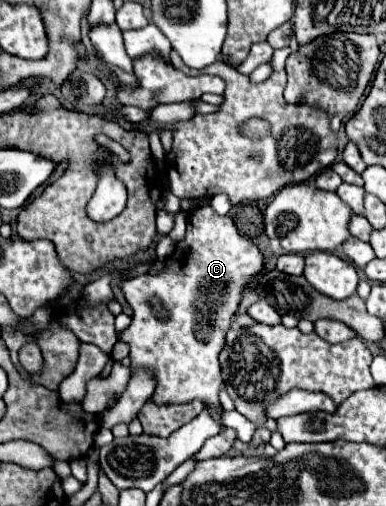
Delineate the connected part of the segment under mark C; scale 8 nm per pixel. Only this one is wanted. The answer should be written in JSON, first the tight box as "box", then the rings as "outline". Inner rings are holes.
{"box":[119,205,263,427],"outline":[[[201,205],[187,215],[187,235],[181,243],[177,243],[173,255],[167,259],[167,269],[159,275],[133,277],[121,285],[125,299],[133,309],[133,323],[119,333],[119,341],[129,345],[131,371],[137,371],[141,367],[153,373],[155,391],[149,399],[151,403],[155,405],[191,403],[199,399],[201,403],[205,403],[209,415],[223,427],[221,421],[223,407],[217,397],[223,381],[221,381],[221,369],[217,357],[219,351],[223,349],[223,339],[231,325],[231,317],[237,311],[241,291],[251,281],[251,277],[261,271],[261,267],[263,267],[261,251],[249,239],[239,235],[233,219],[229,215],[225,217],[217,215],[209,205]],[[153,297],[159,299],[161,305],[165,307],[167,319],[161,321],[153,315],[153,309],[149,305]]]}

